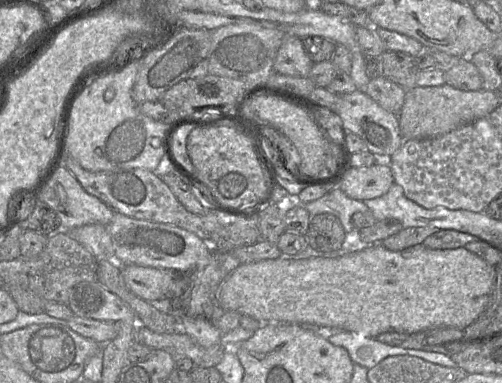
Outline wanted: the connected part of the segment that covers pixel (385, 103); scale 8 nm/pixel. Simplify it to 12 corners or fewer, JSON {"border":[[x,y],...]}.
{"border":[[380,75],[364,92],[382,108],[398,115],[406,89]]}

